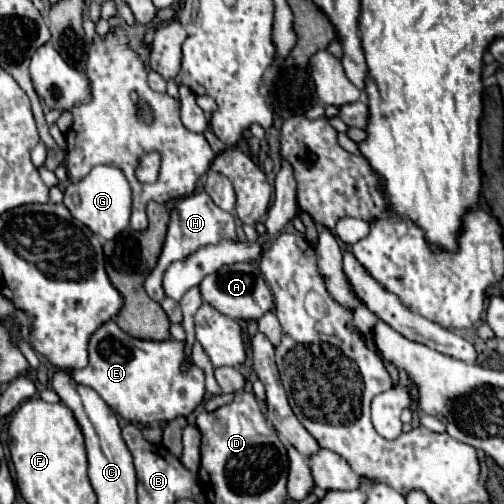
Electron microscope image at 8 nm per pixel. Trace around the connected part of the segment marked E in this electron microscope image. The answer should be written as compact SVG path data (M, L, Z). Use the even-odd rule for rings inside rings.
M113 320L105 322L89 340L89 364L83 370L73 370L71 378L77 384L93 388L107 406L123 416L131 424L151 424L151 422L169 422L177 416L189 416L199 404L205 400L205 374L189 360L189 368L181 370L183 362L187 362L185 342L179 340L163 340L163 342L149 342L137 340L123 332Z

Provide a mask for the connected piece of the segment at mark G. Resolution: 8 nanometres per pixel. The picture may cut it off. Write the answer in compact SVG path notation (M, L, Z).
M97 166L85 176L83 180L69 184L65 190L65 200L63 204L69 208L69 212L89 226L95 234L99 234L105 240L111 240L117 236L121 230L129 226L129 216L131 216L131 186L125 180L125 174L121 168L113 166Z

